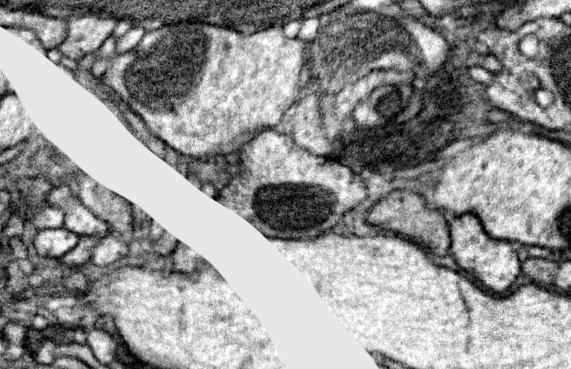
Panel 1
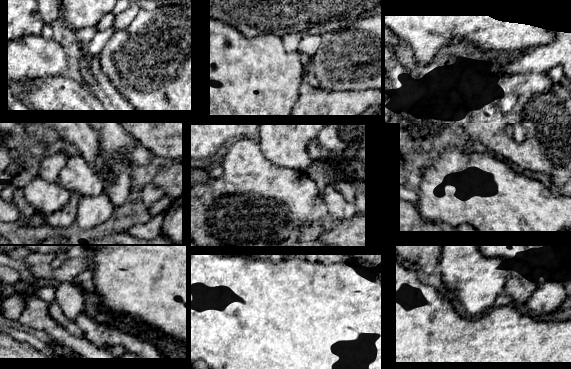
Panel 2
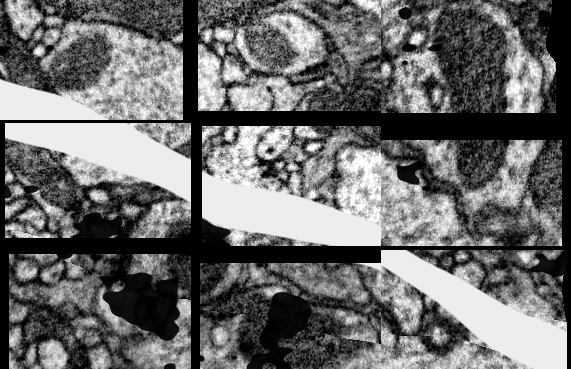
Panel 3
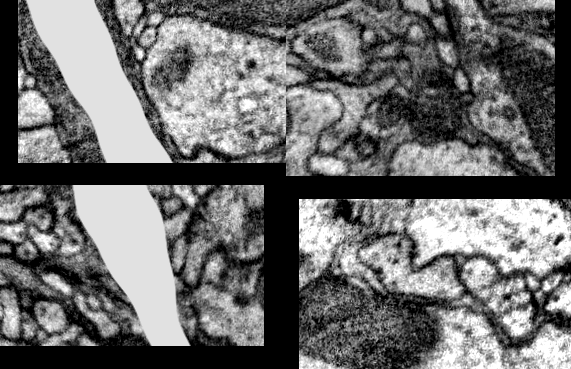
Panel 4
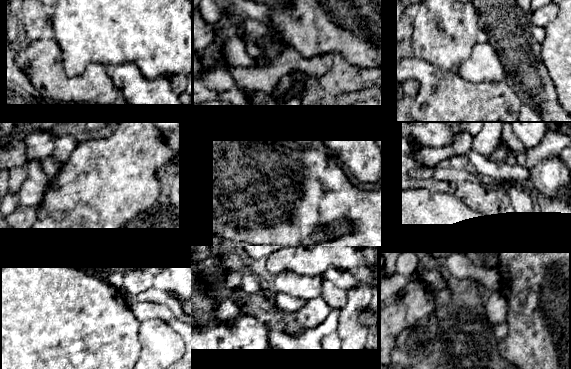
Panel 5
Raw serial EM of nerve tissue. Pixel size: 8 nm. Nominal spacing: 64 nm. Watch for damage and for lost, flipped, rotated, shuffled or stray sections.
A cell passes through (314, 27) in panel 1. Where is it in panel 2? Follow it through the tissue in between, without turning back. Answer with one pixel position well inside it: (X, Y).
(310, 43)

